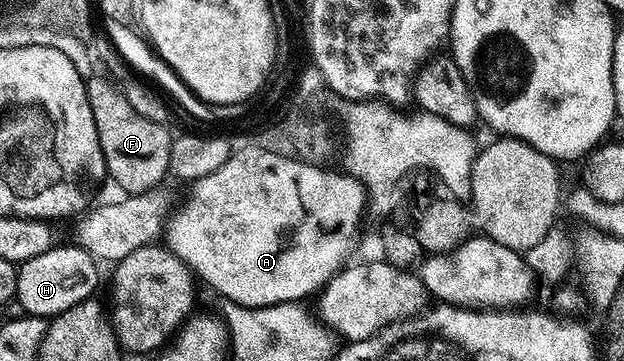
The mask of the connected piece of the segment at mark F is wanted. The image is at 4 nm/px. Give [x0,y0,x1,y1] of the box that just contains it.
[85,75,173,194]

